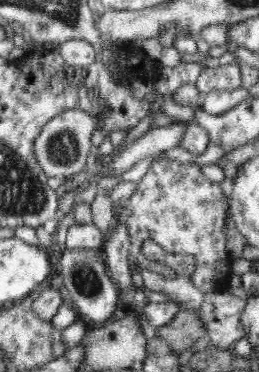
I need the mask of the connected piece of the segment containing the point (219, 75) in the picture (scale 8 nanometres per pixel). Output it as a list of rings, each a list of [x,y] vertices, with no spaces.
[[[239,63],[227,64],[213,69],[203,69],[196,82],[199,92],[209,93],[211,90],[234,90],[241,86]]]

